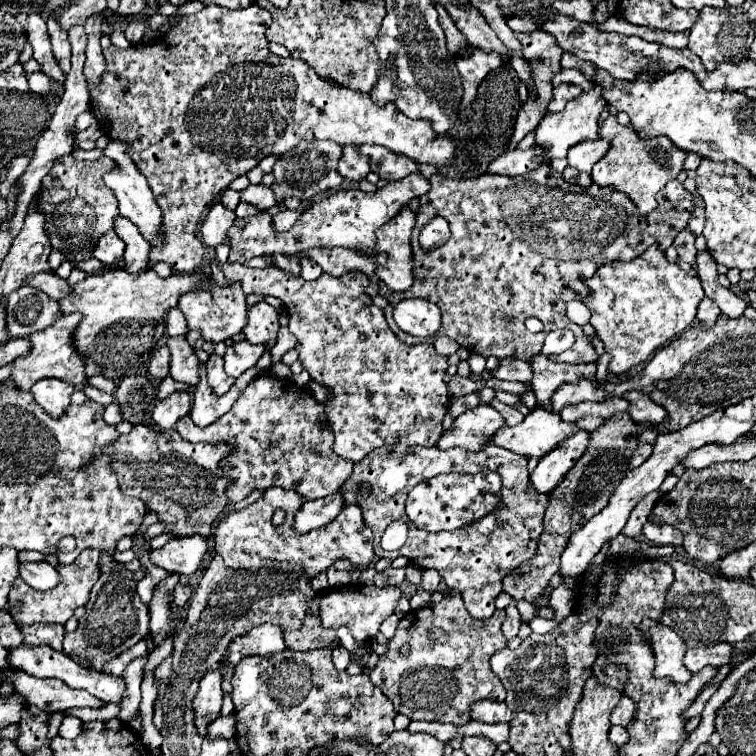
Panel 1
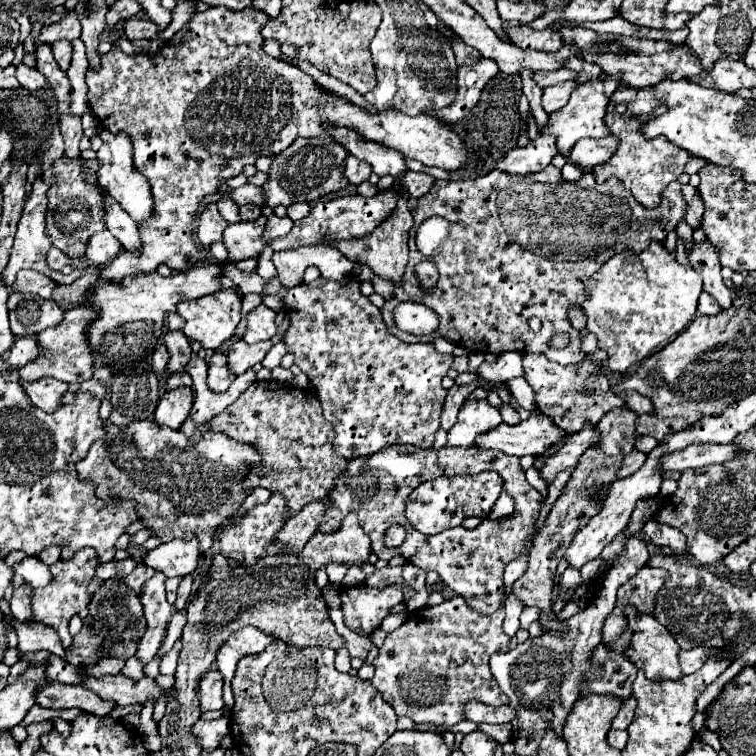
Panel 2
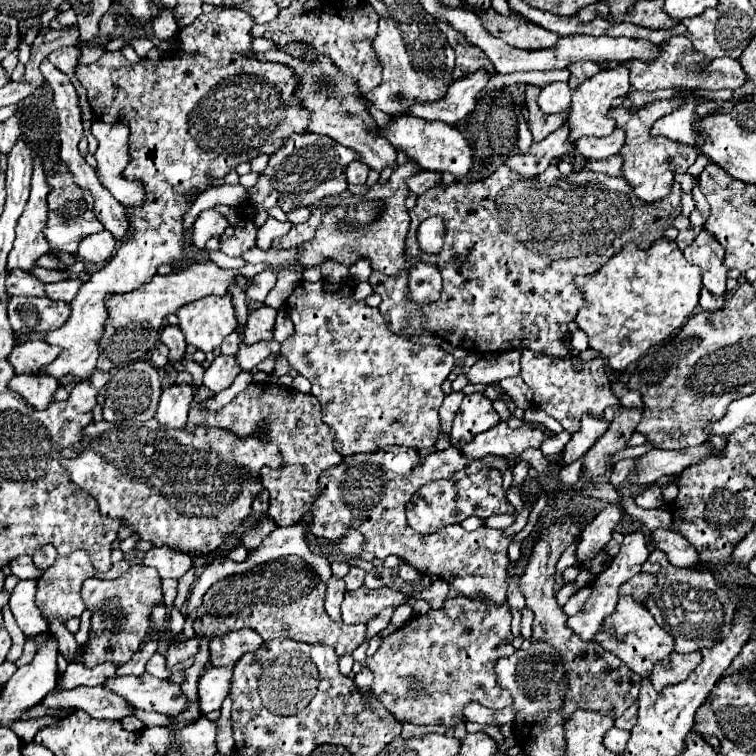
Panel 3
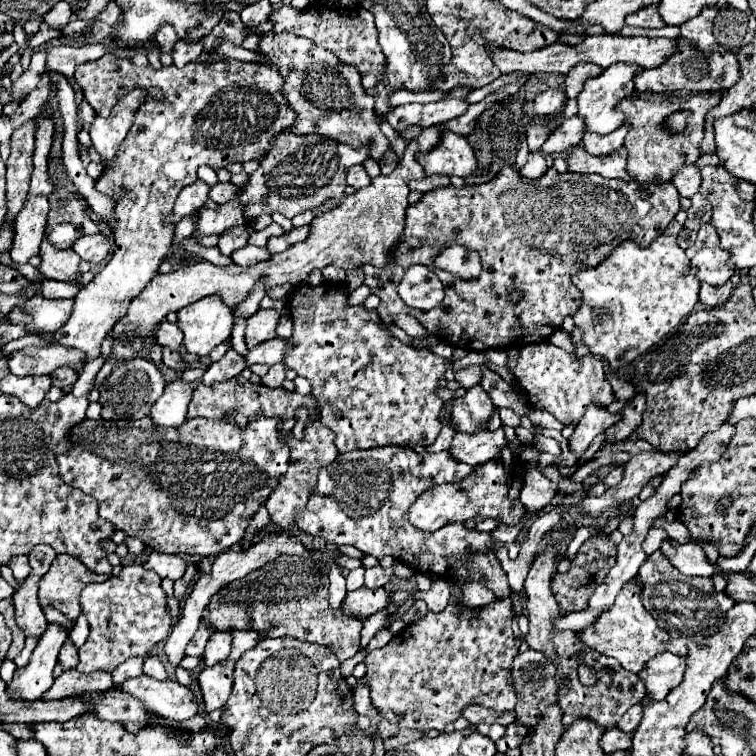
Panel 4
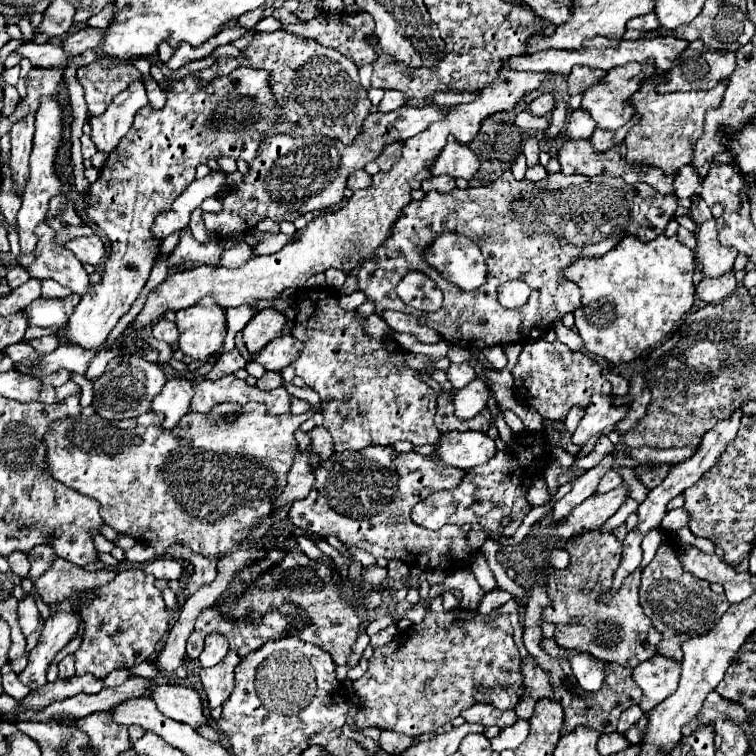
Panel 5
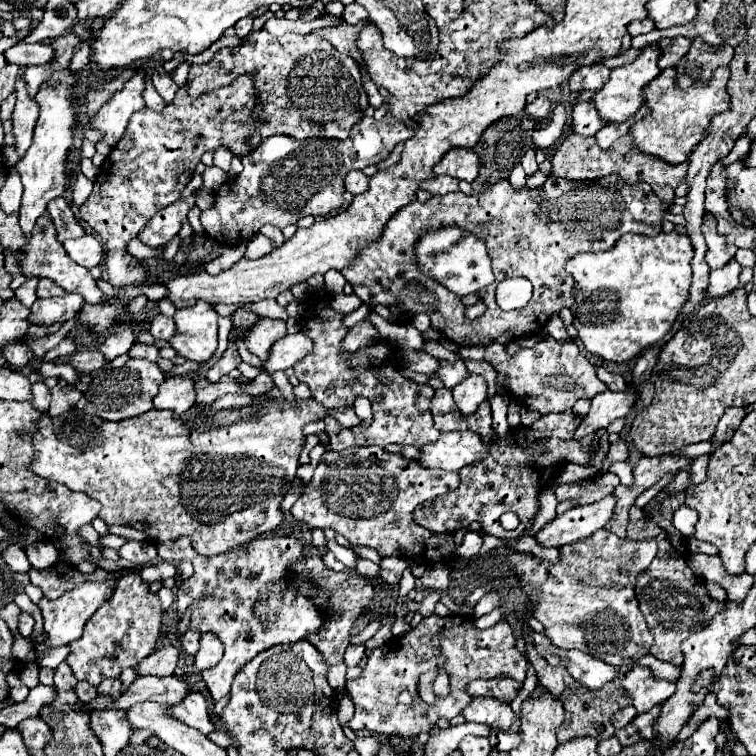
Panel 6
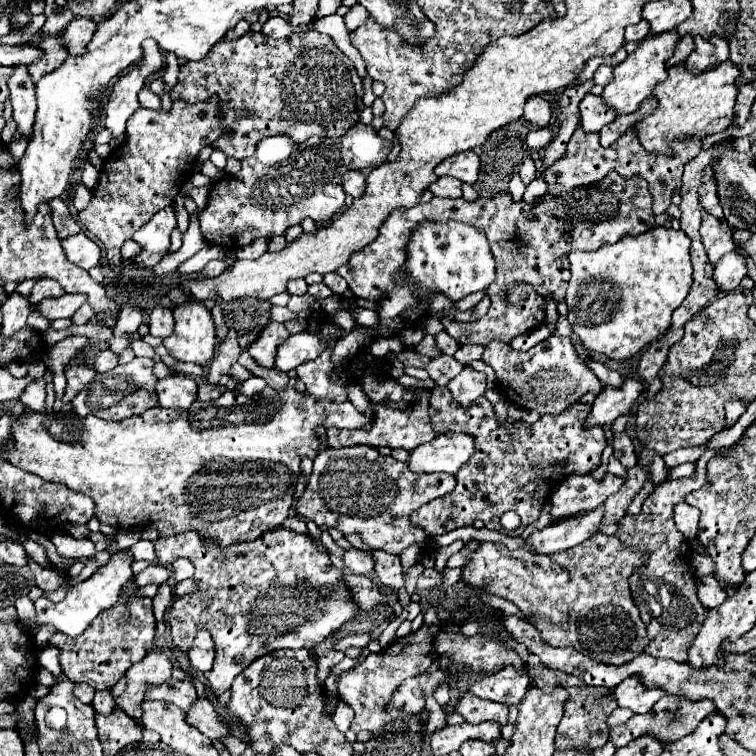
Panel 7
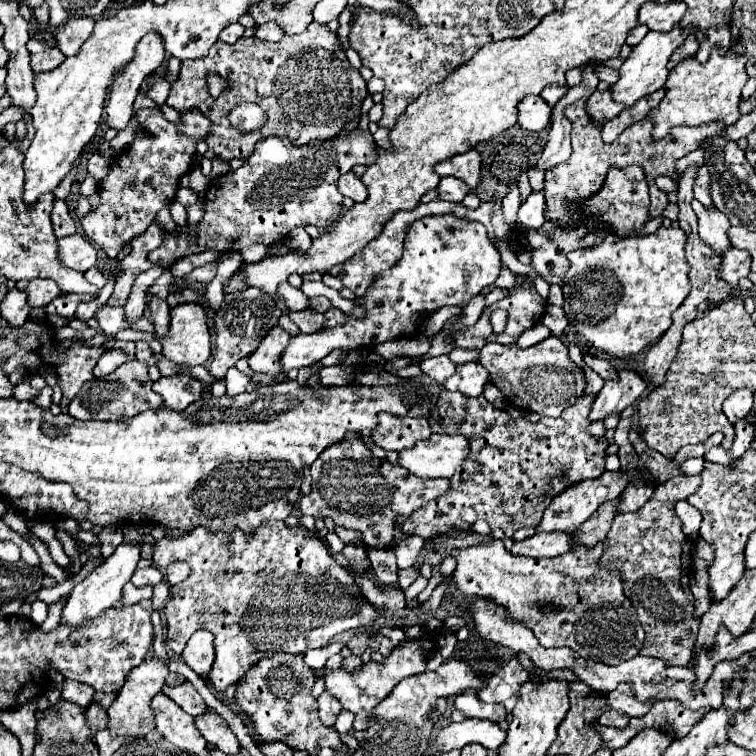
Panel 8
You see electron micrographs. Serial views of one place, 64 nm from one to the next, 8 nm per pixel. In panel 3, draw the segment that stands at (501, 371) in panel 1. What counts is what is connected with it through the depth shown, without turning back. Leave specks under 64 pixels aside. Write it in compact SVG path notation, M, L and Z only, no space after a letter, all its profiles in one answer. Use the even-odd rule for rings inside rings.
M510 350L508 354L500 354L496 358L482 358L476 362L468 372L468 384L496 384L502 378L508 376L518 376L518 366L520 366L520 352Z

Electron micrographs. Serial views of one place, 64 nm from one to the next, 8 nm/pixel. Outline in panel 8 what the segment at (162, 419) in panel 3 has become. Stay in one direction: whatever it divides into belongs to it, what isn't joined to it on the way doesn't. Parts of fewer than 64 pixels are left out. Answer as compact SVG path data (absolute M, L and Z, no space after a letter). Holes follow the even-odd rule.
M186 372L168 376L168 378L160 378L154 382L154 392L160 394L164 398L166 408L182 412L186 410L190 404L194 404L196 400L202 398L204 386L200 380L192 378Z

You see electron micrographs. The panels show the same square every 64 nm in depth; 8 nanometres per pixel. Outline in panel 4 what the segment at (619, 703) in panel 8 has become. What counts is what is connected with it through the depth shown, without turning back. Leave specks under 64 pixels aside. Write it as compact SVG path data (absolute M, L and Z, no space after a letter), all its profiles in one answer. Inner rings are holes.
M662 652L646 662L638 672L640 680L646 686L646 692L652 700L664 700L672 688L682 682L686 668L686 658L670 652Z

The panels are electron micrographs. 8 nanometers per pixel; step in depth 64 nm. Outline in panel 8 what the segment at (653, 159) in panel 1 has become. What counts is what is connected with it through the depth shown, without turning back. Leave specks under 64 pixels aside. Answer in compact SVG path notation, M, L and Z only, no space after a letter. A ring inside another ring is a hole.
M718 46L712 48L710 58L704 64L700 64L694 54L684 58L670 72L668 82L666 82L664 98L648 114L648 118L654 122L654 134L652 136L656 140L660 140L676 124L696 126L700 122L716 120L716 116L720 116L728 126L734 124L740 118L738 102L740 102L740 96L742 96L742 88L744 88L744 84L748 80L748 74L746 74L744 66L746 66L746 56L734 54L732 50L728 50L726 54L720 54Z

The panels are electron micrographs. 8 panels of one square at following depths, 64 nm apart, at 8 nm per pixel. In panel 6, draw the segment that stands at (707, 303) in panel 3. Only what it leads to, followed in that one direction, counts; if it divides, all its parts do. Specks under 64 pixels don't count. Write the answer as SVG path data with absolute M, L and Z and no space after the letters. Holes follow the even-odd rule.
M732 258L728 264L724 264L718 270L710 272L710 286L708 286L708 298L720 298L738 288L738 276L742 272L742 266Z

